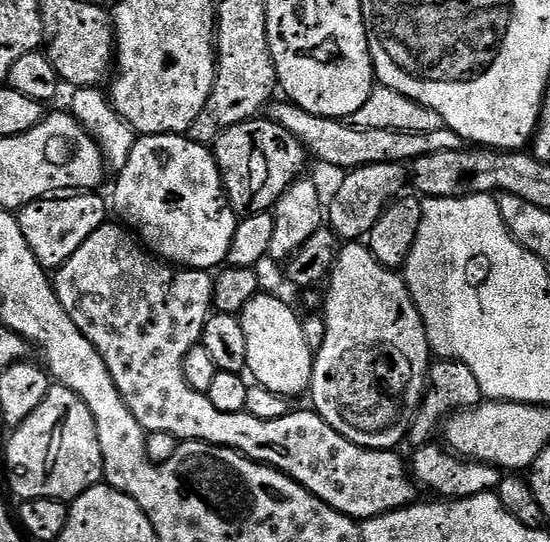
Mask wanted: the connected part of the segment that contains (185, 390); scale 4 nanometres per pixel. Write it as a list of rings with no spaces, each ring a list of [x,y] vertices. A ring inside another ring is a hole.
[[[112,223],[100,225],[85,240],[83,247],[79,247],[79,251],[75,251],[75,255],[71,255],[71,259],[67,259],[65,264],[56,270],[55,288],[59,303],[63,303],[63,311],[67,311],[67,315],[71,315],[75,327],[79,327],[79,331],[83,331],[83,335],[97,348],[99,355],[103,359],[103,363],[107,363],[107,369],[111,371],[111,377],[115,379],[115,385],[119,387],[119,393],[123,395],[123,399],[127,403],[131,415],[135,415],[137,422],[145,428],[146,434],[166,433],[167,435],[175,435],[178,442],[181,443],[186,441],[206,441],[209,445],[222,445],[228,449],[234,449],[237,453],[242,453],[245,457],[250,457],[252,461],[258,461],[261,465],[270,465],[271,468],[277,469],[281,473],[286,473],[291,480],[300,483],[307,492],[315,494],[323,503],[327,503],[335,511],[347,514],[347,516],[352,517],[358,523],[372,517],[378,517],[384,513],[390,513],[396,509],[404,509],[406,505],[412,505],[418,500],[418,486],[411,476],[411,469],[407,464],[406,458],[404,461],[399,455],[400,452],[359,447],[355,443],[348,441],[343,435],[339,435],[339,431],[331,428],[315,411],[308,411],[309,413],[290,411],[290,413],[283,415],[279,419],[259,419],[255,415],[246,412],[228,413],[227,411],[219,411],[219,407],[215,407],[215,403],[211,403],[211,399],[206,394],[193,389],[189,385],[189,380],[185,374],[185,360],[189,352],[199,344],[201,333],[205,330],[205,325],[211,316],[211,310],[214,308],[214,274],[204,269],[174,267],[172,264],[158,259],[148,248],[143,247],[142,242],[128,228],[122,227],[120,224],[117,225],[112,225]]]

